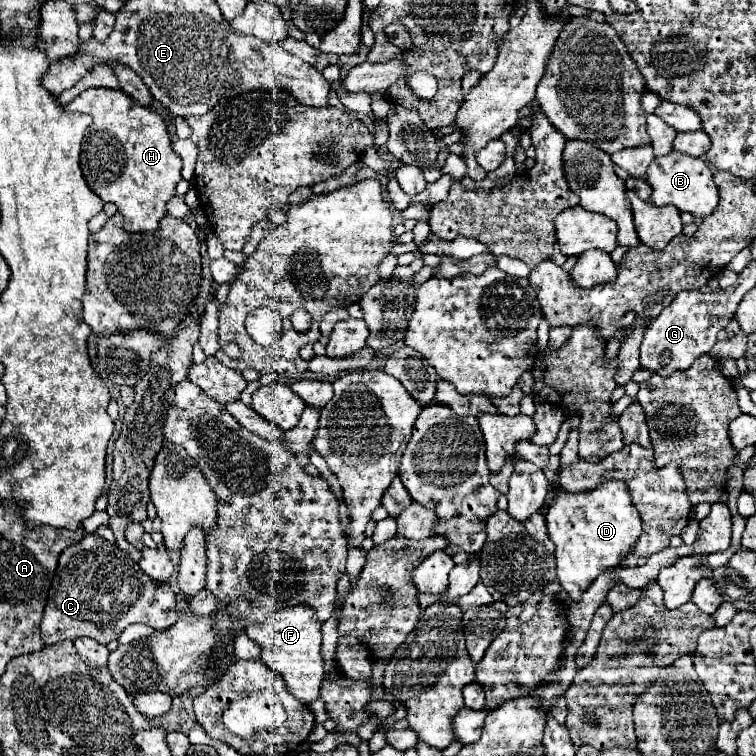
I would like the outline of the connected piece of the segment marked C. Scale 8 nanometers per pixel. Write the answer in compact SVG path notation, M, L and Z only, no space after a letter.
M86 534L82 542L60 554L40 630L42 640L48 646L82 636L108 644L118 640L130 624L140 622L156 630L164 630L172 626L176 618L176 594L168 584L154 584L116 544L110 544L98 534Z

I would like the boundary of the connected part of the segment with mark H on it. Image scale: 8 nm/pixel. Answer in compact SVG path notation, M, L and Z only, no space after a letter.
M108 88L84 90L64 110L86 112L94 120L86 130L80 154L80 168L90 190L118 206L126 232L154 232L160 218L166 216L166 202L182 180L182 162L172 150L164 120L122 90Z

